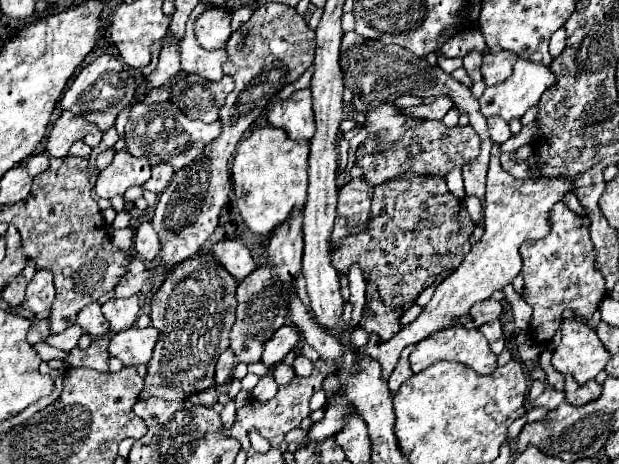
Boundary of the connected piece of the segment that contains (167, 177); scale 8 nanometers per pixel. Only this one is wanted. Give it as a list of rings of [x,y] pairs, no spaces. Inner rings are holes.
[[[165,164],[153,166],[151,168],[151,178],[143,184],[143,190],[161,194],[163,188],[167,188],[167,184],[171,182],[171,176],[173,176],[173,168],[171,166],[165,166]]]

